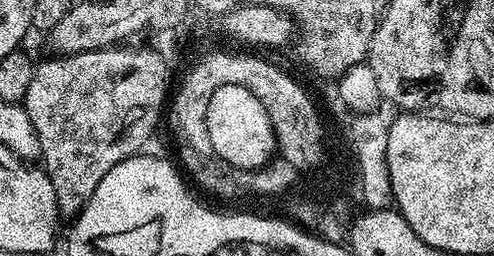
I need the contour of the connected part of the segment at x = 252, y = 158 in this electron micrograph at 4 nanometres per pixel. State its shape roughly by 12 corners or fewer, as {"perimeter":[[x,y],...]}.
{"perimeter":[[238,84],[210,96],[213,155],[259,171],[277,153],[262,100]]}

